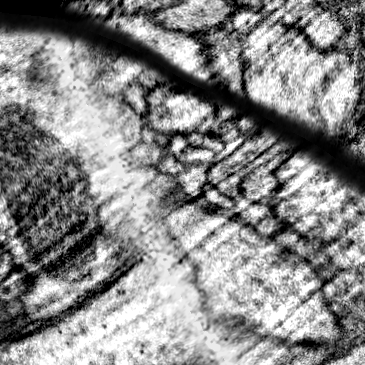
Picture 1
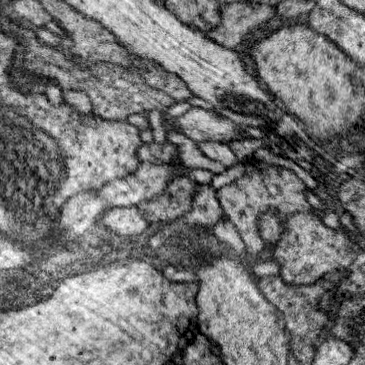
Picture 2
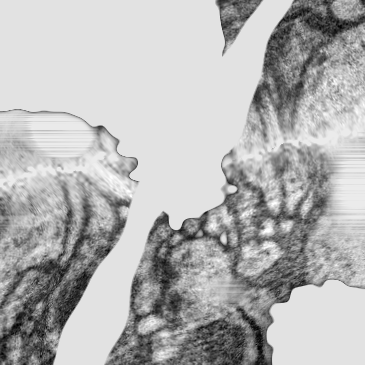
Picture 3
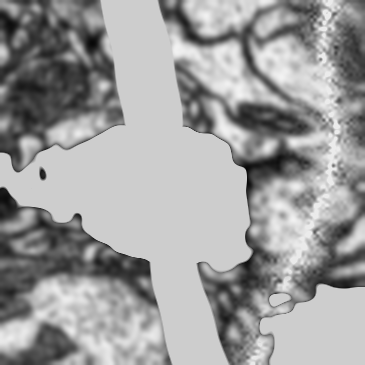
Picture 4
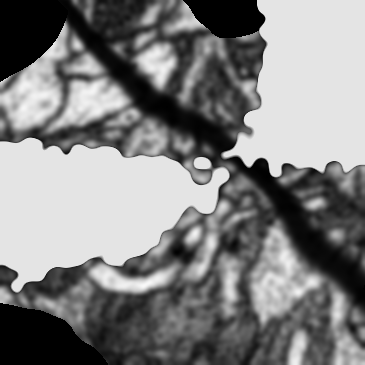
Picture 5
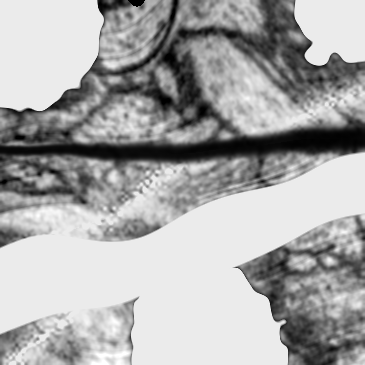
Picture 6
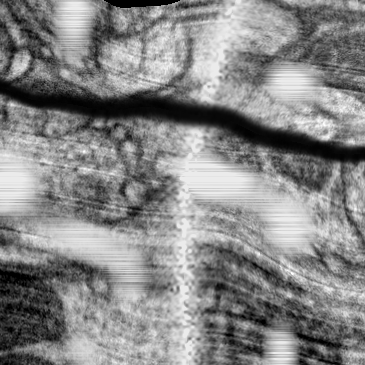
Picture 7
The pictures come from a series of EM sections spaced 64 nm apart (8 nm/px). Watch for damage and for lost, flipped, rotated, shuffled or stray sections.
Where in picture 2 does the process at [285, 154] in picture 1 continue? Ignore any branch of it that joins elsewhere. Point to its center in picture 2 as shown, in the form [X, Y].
[270, 226]

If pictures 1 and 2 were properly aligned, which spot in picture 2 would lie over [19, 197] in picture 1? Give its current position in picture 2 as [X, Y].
[4, 168]

